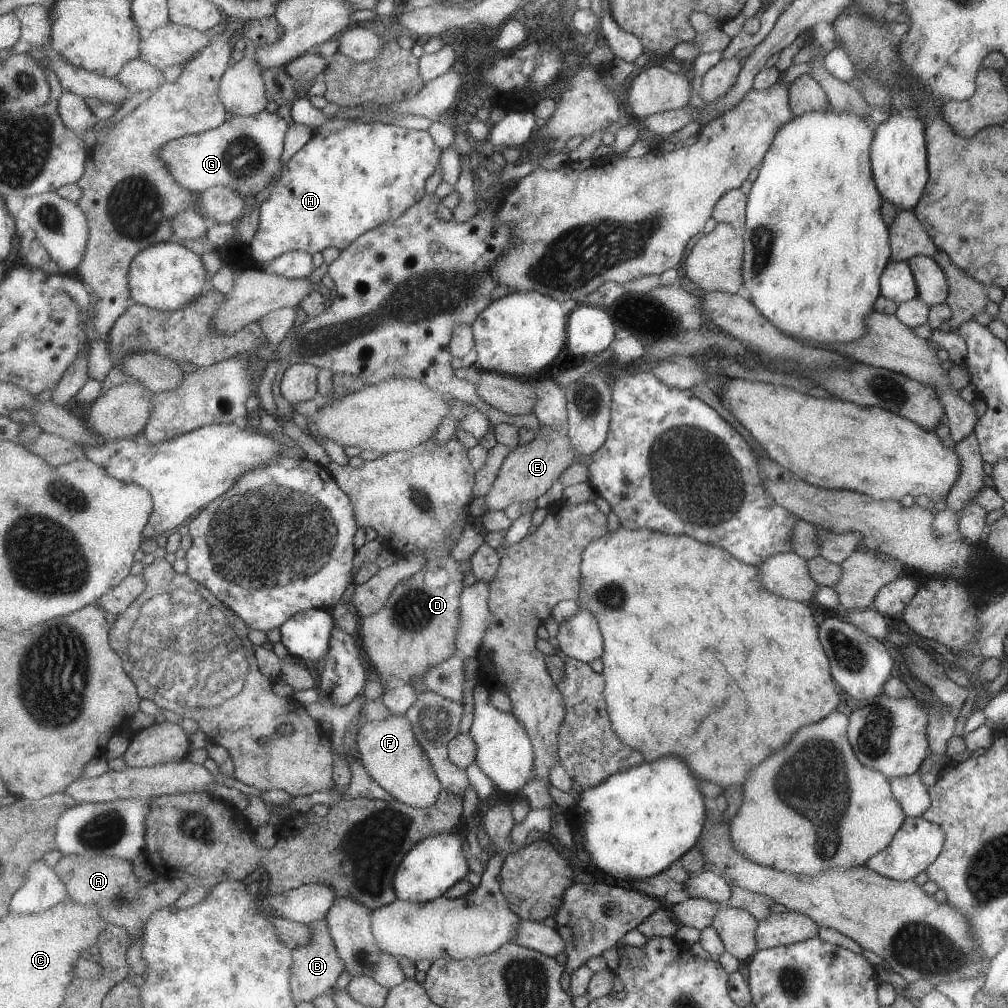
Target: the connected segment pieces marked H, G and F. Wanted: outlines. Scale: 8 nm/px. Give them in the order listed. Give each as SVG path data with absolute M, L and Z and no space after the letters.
M381 122L359 123L328 137L312 136L288 161L269 198L261 204L257 232L249 244L257 267L266 268L289 251L311 254L327 247L346 249L358 236L381 223L395 220L425 195L425 184L441 159L441 148L427 129L407 129Z
M265 109L257 116L232 117L219 128L170 140L170 143L164 144L158 150L158 156L164 161L173 178L190 191L202 194L217 185L225 185L237 189L243 196L251 193L256 195L278 174L289 126L287 120L281 118L277 111L269 112Z
M391 712L386 720L361 723L357 744L368 773L390 792L393 799L417 809L433 806L440 799L444 786L406 715Z

